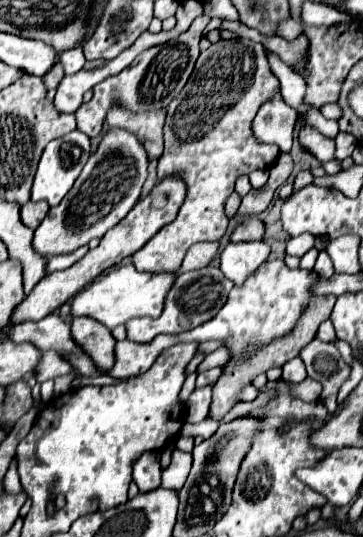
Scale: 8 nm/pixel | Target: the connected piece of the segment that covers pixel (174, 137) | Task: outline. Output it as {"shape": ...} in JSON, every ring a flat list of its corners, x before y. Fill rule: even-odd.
{"shape":[[238,38,238,40,220,40,204,50,196,62,196,68,184,86,184,90,174,98,168,106,168,116,164,124,164,154,158,162,158,180,180,172,184,182,188,184,186,200,174,222,166,224,154,238,150,238,138,252,132,254,132,264,136,270,144,270,150,274,174,272,180,268,184,254,196,242,216,242,224,236,228,218,224,214,224,202,234,192,236,178,242,174,250,174,258,168,268,168,278,158,278,148,272,144,262,144,252,134,252,120,262,106,264,100,280,92,280,82,272,74,264,48,258,42]]}

